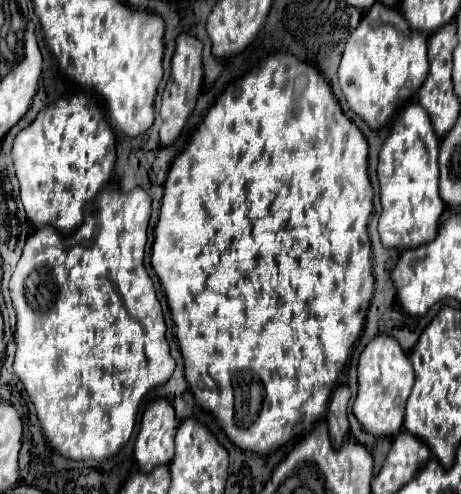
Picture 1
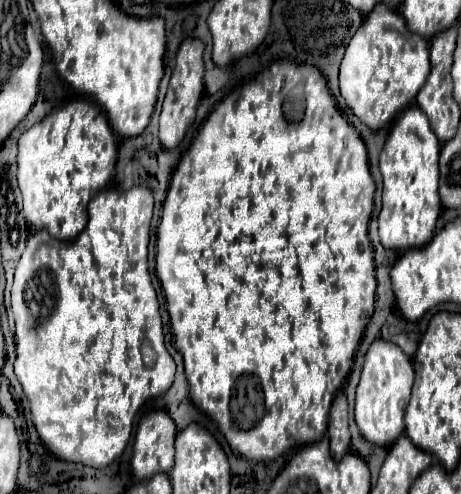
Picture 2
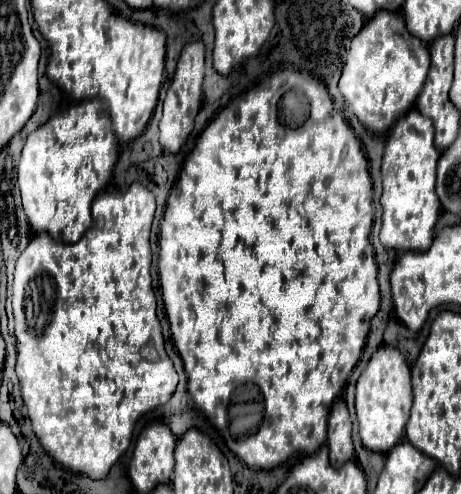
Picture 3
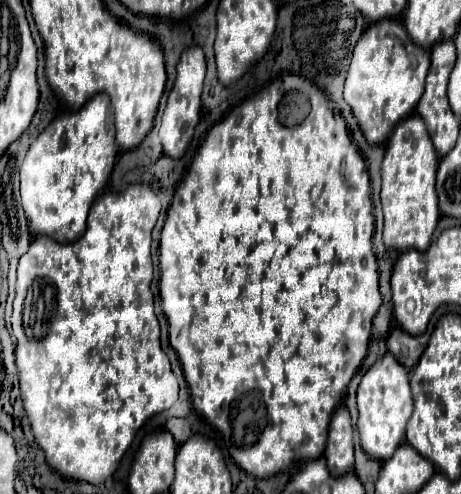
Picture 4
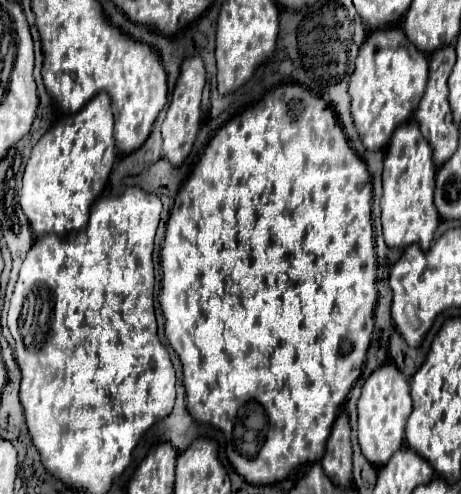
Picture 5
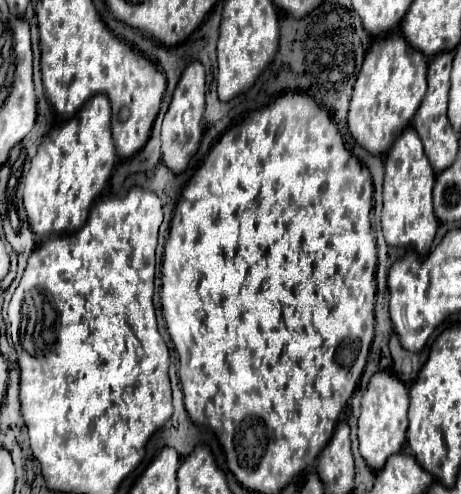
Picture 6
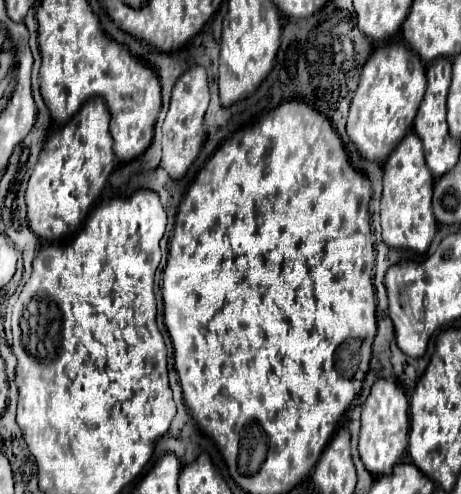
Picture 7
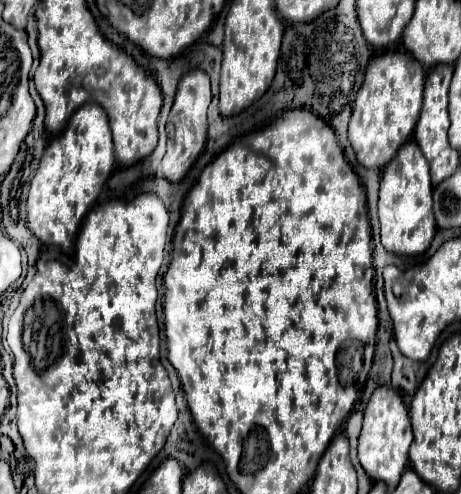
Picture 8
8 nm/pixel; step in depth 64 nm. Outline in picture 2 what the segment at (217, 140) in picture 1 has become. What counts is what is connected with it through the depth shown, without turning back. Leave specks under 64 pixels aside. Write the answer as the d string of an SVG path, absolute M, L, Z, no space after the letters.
M282 60L274 62L250 84L243 84L246 86L242 90L226 96L208 116L200 128L200 134L192 142L190 150L182 156L172 176L158 226L156 274L166 296L176 348L184 358L192 402L218 424L234 452L254 462L270 462L286 454L290 448L308 446L326 434L330 404L350 374L354 352L374 314L376 272L372 244L368 240L368 222L374 208L374 180L368 170L366 146L356 128L350 126L348 120L340 114L336 100L328 92L326 80L320 76L318 68Z

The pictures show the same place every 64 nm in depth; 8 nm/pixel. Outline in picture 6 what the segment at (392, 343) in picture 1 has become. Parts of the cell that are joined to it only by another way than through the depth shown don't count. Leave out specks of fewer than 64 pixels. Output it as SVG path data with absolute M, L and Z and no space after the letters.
M378 372L372 376L368 390L362 396L362 412L358 418L360 454L370 470L380 472L386 460L402 450L408 428L408 406L410 406L408 388L396 376L388 372Z

